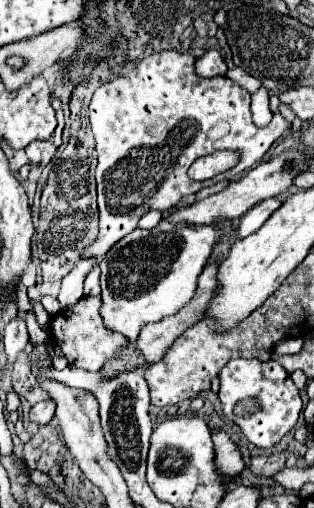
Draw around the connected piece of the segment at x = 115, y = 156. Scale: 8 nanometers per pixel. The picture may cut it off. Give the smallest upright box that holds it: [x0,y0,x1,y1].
[81,50,291,258]

